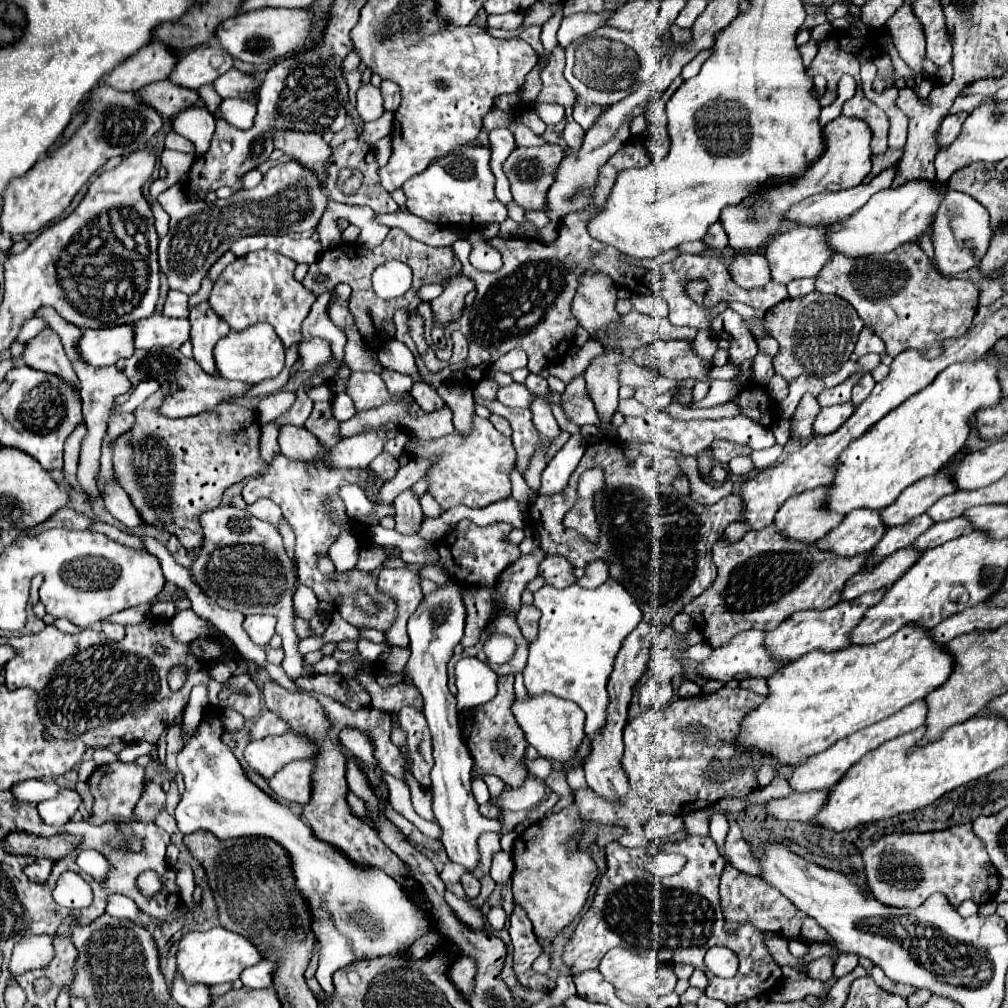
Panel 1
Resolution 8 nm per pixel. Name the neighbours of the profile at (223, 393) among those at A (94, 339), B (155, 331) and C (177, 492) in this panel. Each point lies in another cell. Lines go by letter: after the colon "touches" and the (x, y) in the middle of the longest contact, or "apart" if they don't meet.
A: touches (125, 357)
B: touches (157, 347)
C: touches (190, 415)

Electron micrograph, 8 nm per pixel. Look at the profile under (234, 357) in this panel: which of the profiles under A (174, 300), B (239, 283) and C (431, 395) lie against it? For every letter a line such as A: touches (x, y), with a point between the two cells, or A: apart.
A: apart
B: touches (269, 325)
C: apart

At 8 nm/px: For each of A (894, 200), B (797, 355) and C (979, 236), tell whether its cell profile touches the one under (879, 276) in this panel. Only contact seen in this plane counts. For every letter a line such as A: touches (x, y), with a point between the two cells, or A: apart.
A: touches (874, 253)
B: touches (844, 300)
C: touches (944, 274)

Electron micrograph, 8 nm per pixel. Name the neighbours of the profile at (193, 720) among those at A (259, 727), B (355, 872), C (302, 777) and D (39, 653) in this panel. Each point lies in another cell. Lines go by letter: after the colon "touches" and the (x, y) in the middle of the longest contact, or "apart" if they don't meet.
A: apart
B: touches (197, 727)
C: apart
D: touches (206, 696)

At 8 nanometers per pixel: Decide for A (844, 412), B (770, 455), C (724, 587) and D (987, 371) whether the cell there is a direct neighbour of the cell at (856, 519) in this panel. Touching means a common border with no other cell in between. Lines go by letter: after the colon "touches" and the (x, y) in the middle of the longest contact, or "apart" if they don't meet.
A: apart
B: apart
C: touches (840, 555)
D: touches (864, 507)

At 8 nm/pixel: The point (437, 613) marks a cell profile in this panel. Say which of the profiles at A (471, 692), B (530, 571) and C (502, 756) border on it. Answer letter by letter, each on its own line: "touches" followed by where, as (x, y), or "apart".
A: touches (456, 703)
B: touches (466, 613)
C: touches (466, 745)

